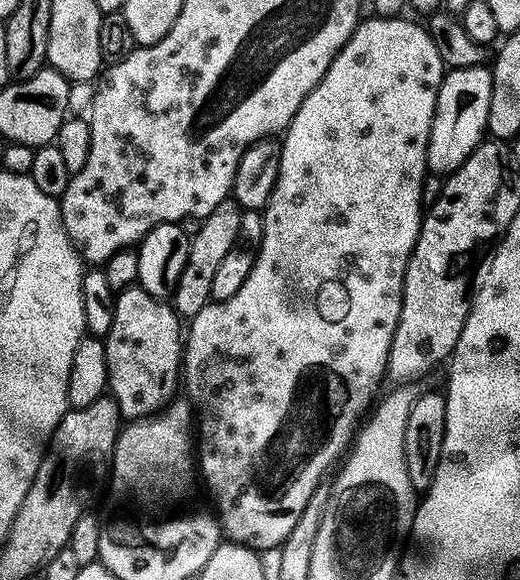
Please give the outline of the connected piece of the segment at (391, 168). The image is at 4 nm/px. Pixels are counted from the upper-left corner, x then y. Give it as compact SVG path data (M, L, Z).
M405 16L370 17L358 21L355 32L347 40L345 47L337 53L323 80L319 80L319 84L311 88L303 104L299 104L299 112L295 112L295 116L283 131L278 176L269 202L263 209L265 231L255 268L251 268L251 276L247 276L243 288L239 288L239 292L235 292L231 300L210 301L196 316L188 319L187 333L183 338L183 394L195 419L195 458L199 463L200 477L201 474L205 477L205 482L213 493L213 502L217 505L215 514L224 537L230 542L238 542L258 552L266 552L272 546L273 549L280 547L287 540L303 508L307 508L307 500L318 489L317 458L313 454L305 453L315 449L317 442L329 442L332 438L335 447L348 447L355 437L359 421L370 405L369 397L373 394L373 385L376 384L377 377L382 377L391 340L395 336L395 324L399 324L405 269L417 233L421 230L421 186L427 173L425 162L434 174L452 174L463 165L467 156L471 156L471 152L475 152L477 146L486 141L489 129L493 72L488 65L455 68L447 73L446 66L441 63L439 48L435 48L435 40L422 23L420 26L417 22L408 22Z

